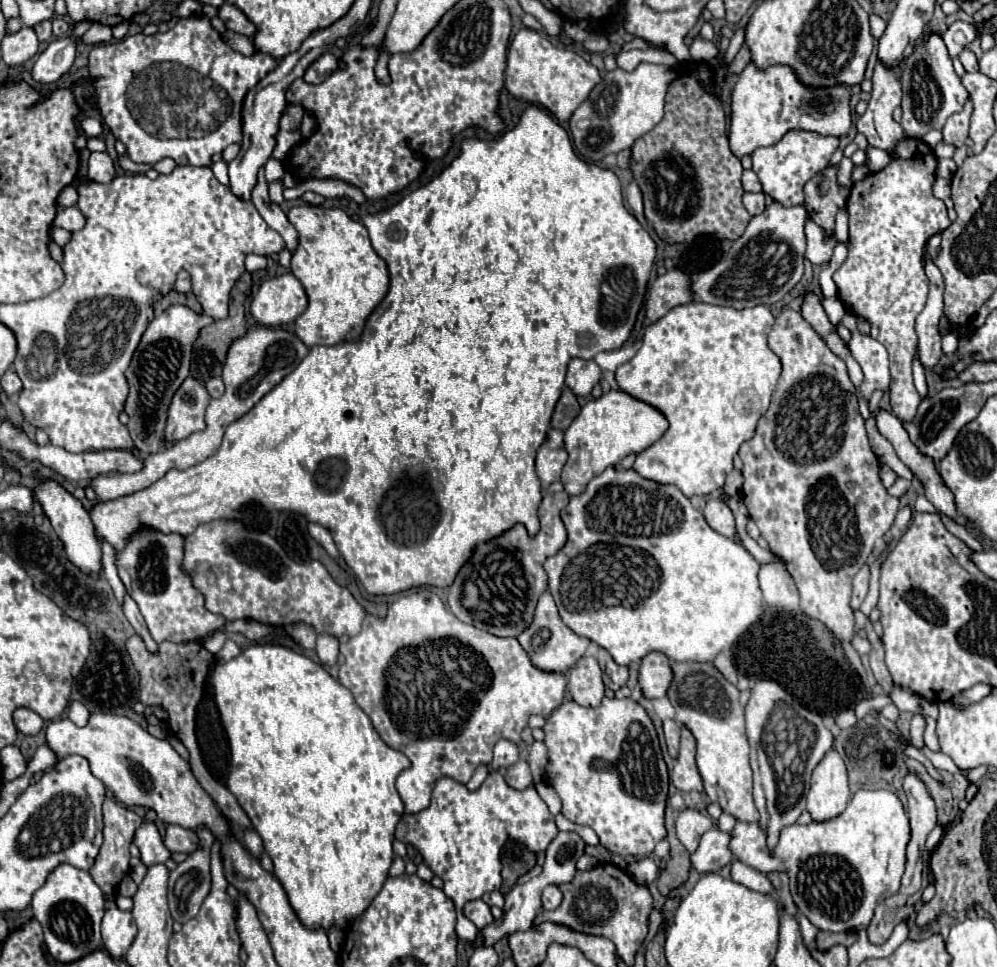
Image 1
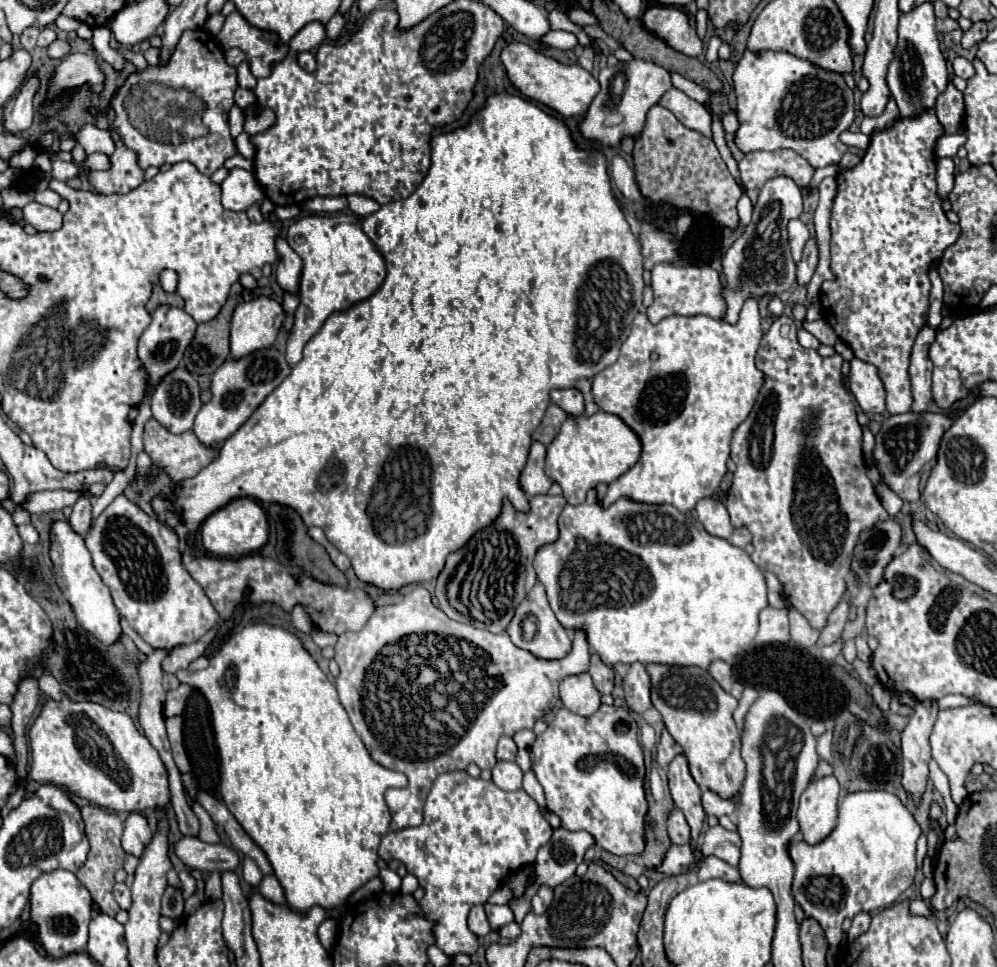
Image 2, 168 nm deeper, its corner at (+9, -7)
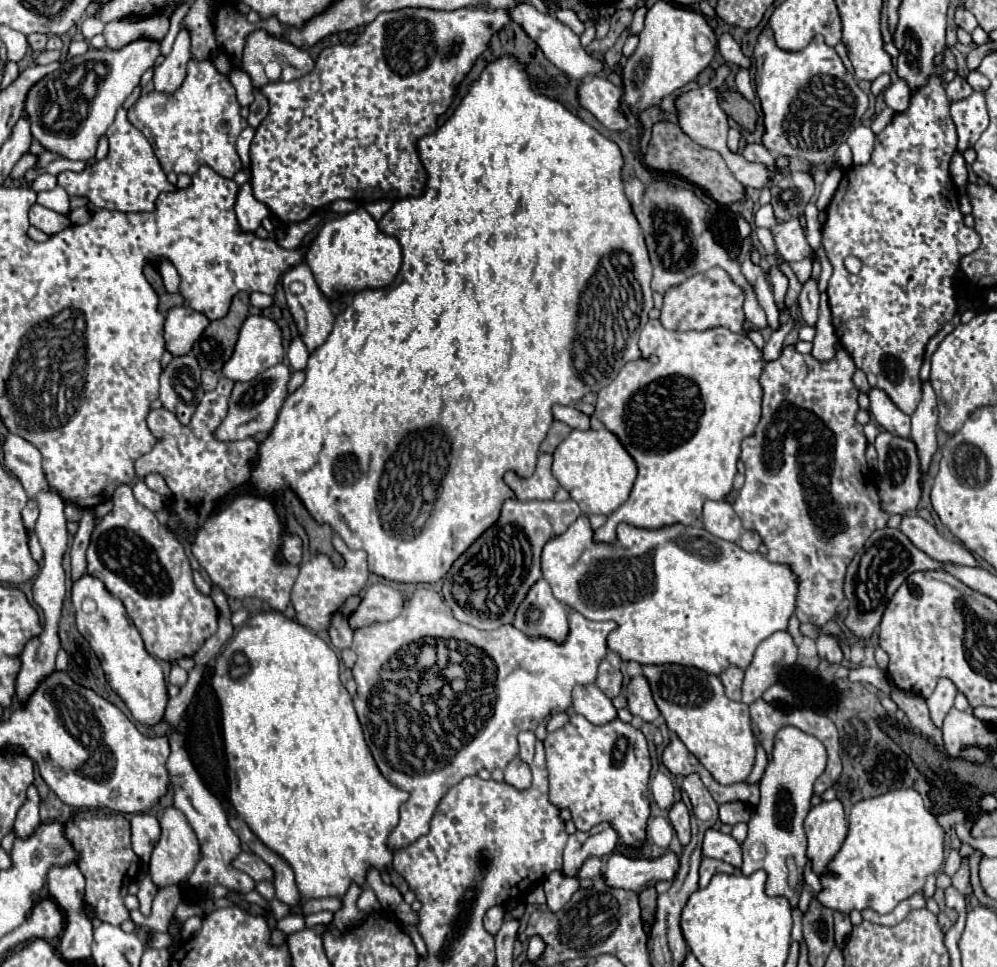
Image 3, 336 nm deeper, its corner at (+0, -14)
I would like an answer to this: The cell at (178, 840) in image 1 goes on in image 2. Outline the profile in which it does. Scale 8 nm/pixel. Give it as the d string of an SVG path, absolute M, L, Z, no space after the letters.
M185 836L175 844L175 854L189 866L205 872L237 870L239 854L225 844L205 844L199 838Z

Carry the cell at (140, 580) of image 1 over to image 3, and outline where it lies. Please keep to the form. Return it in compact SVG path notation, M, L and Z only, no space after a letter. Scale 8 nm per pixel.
M120 485L114 491L112 501L114 509L94 527L92 541L86 553L88 557L86 571L98 577L106 585L106 589L124 603L126 613L130 615L132 623L142 635L146 651L152 657L164 661L192 657L204 645L204 641L212 637L218 629L218 609L214 601L208 595L200 593L198 587L194 585L192 567L178 537L166 525L162 525L150 509L146 509L134 499L130 485Z

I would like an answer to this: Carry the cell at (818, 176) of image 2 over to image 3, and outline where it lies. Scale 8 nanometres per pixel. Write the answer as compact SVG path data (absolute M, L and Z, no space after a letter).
M814 201L808 203L804 215L806 215L806 237L808 237L812 251L816 253L820 247L820 239L822 239L822 225L818 223L818 207Z

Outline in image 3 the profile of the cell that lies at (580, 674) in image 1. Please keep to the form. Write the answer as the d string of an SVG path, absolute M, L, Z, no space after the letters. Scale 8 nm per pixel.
M578 685L572 691L574 713L586 717L594 725L604 725L616 717L612 701L598 689L598 685Z

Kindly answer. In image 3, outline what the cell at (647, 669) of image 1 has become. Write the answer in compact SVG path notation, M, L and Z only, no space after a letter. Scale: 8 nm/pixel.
M644 675L634 677L628 683L626 693L628 693L628 709L632 715L638 715L644 721L654 721L660 715L654 699L652 699L650 685L648 685Z

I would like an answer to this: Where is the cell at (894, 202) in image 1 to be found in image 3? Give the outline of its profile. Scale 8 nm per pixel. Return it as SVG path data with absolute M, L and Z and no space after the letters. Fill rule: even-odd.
M930 79L926 87L910 97L910 107L896 113L892 123L876 135L870 163L844 171L822 227L822 245L834 267L828 281L834 331L856 367L866 373L870 387L884 389L906 415L916 411L922 397L920 367L926 343L956 313L952 277L958 269L960 257L976 251L980 245L978 233L962 221L958 189L954 187L948 171L950 159L956 151L956 139L958 135L950 117L950 103L946 99L942 79ZM848 255L862 261L858 275L846 271L844 259Z

